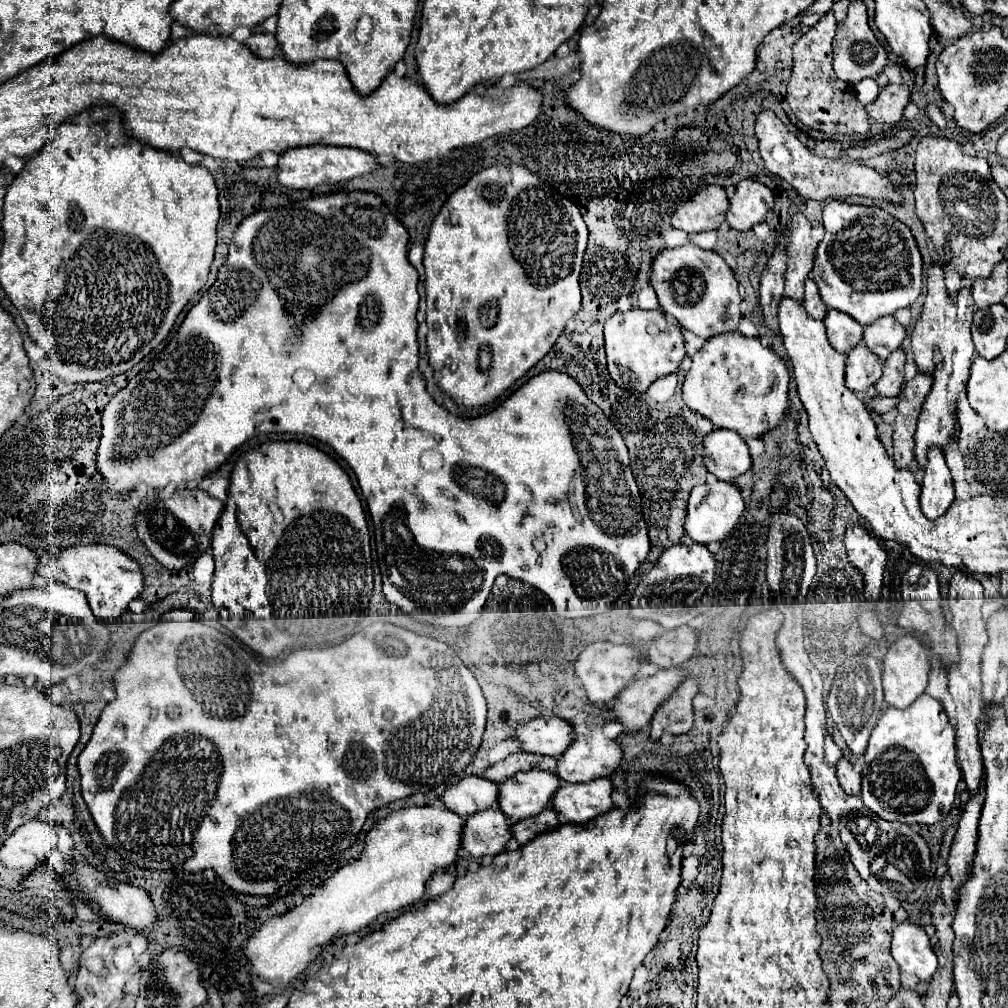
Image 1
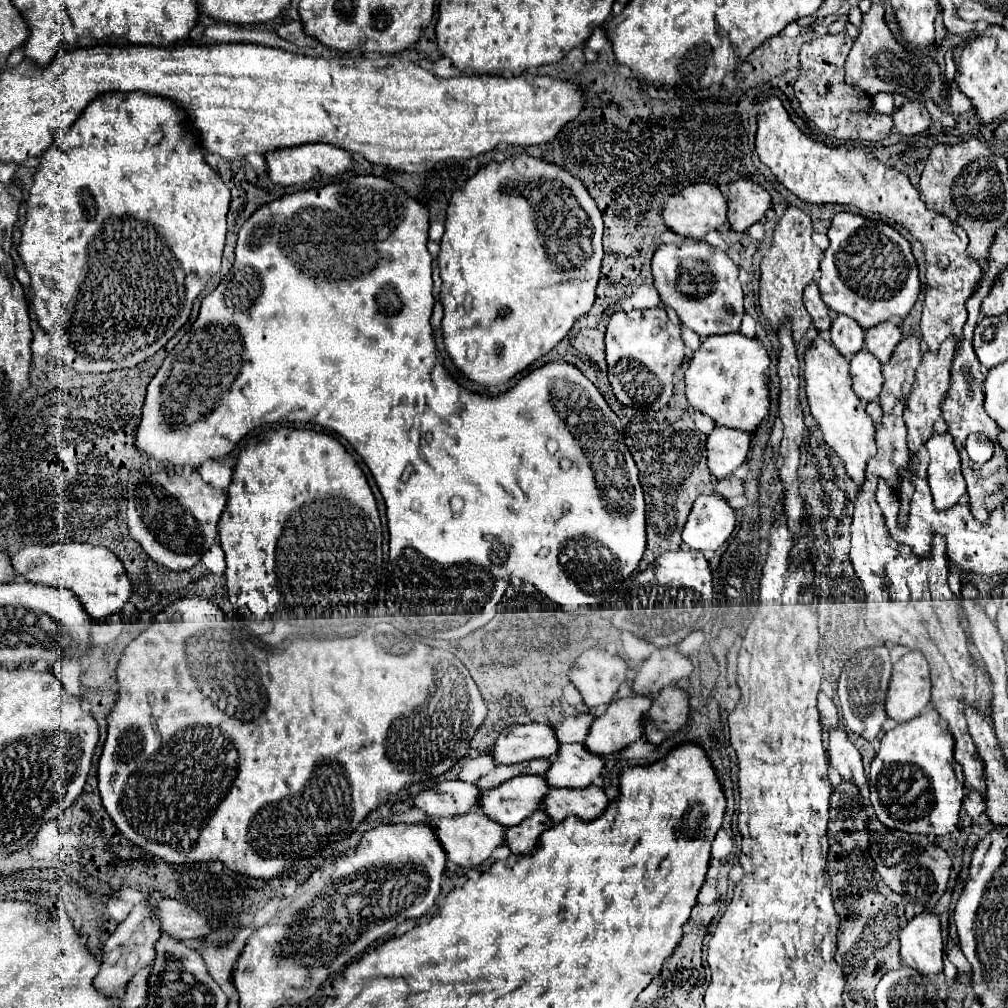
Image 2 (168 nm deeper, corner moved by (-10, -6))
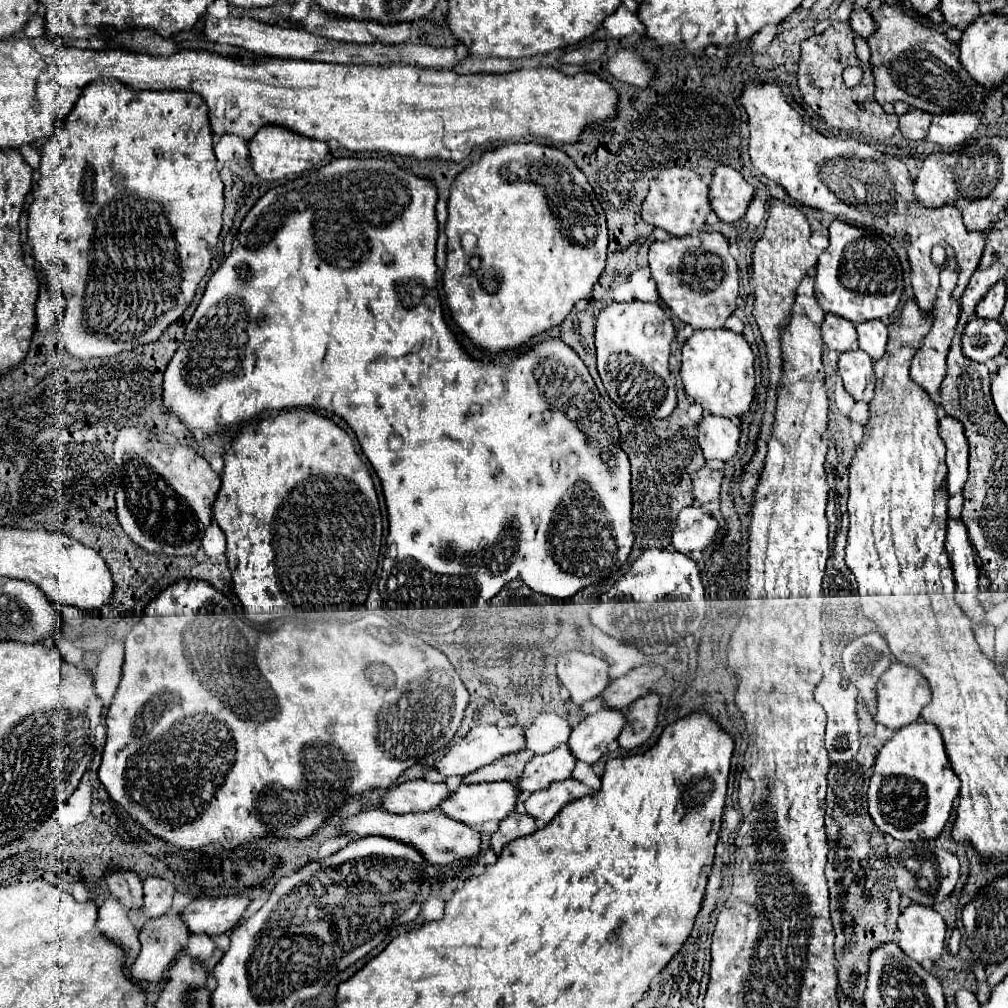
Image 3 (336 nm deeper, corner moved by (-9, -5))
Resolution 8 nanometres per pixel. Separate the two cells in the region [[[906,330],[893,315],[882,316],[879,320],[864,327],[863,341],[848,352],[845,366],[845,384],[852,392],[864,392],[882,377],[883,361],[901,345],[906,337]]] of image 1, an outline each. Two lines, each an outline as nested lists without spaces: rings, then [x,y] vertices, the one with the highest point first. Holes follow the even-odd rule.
[[[893,315],[882,316],[879,320],[864,327],[862,343],[881,361],[901,345],[906,337],[906,330]]]
[[[862,342],[848,352],[845,384],[852,392],[864,392],[882,377],[883,361]]]

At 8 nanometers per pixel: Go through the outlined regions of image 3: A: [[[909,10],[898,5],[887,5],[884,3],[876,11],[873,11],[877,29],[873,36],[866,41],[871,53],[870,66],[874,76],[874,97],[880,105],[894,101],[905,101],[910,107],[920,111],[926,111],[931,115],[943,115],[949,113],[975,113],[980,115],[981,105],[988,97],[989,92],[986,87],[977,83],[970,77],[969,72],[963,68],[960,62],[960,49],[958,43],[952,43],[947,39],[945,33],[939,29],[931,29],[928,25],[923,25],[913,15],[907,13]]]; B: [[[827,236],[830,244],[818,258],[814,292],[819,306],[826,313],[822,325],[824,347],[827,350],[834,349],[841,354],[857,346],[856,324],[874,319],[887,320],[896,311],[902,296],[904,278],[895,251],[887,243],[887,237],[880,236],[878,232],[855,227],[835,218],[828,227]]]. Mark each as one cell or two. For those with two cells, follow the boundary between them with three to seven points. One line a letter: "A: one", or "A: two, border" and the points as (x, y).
A: one
B: two, border (826, 314), (838, 315), (855, 324)

